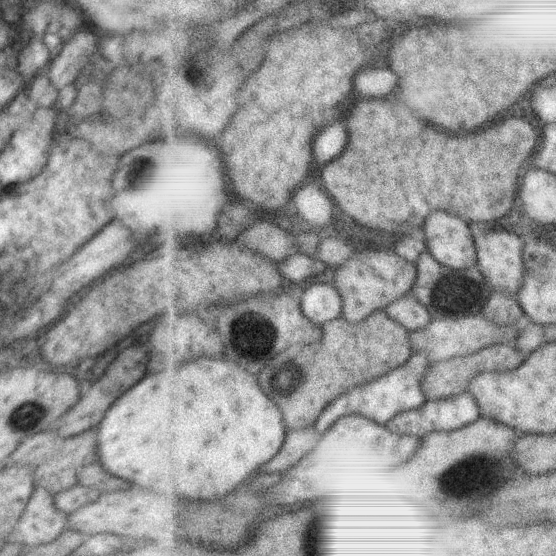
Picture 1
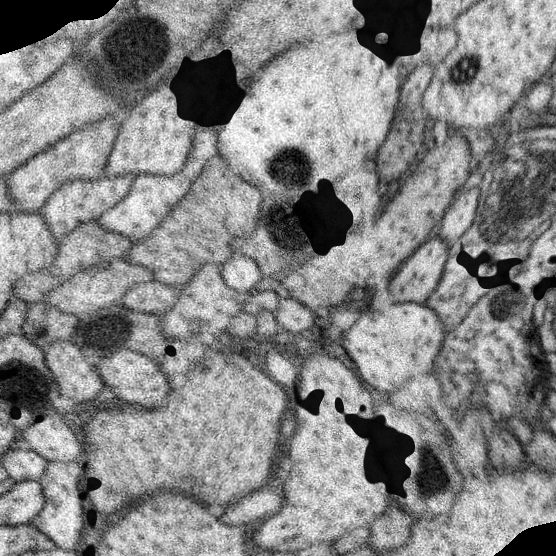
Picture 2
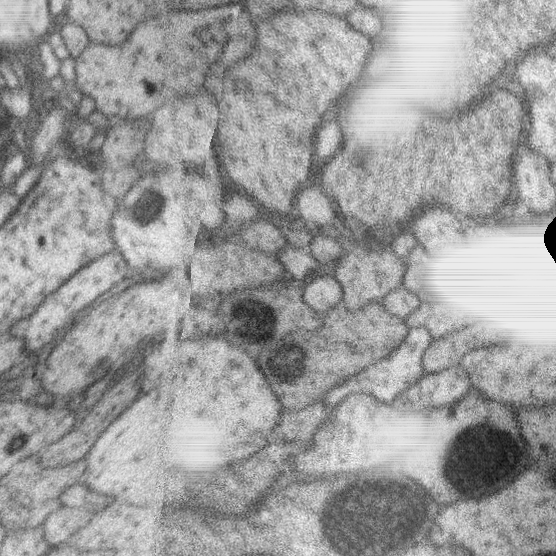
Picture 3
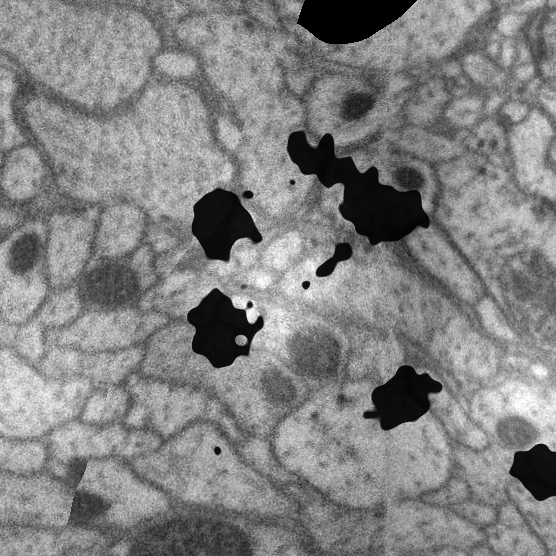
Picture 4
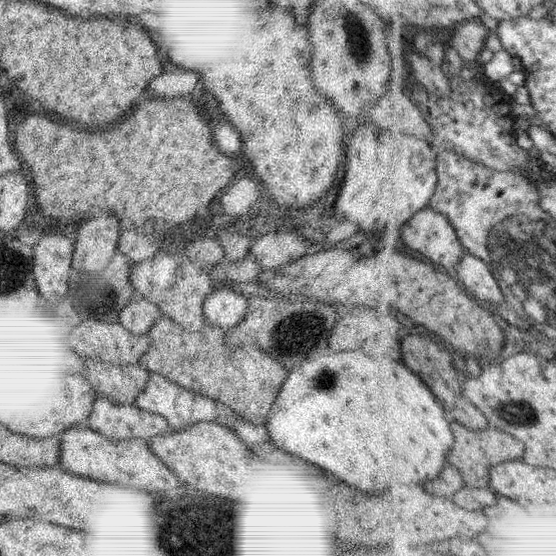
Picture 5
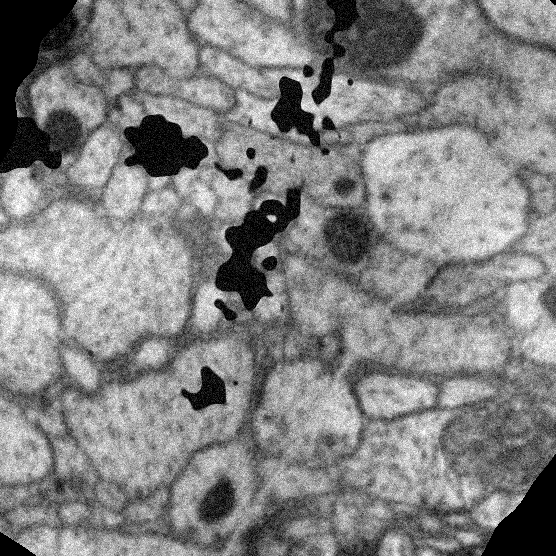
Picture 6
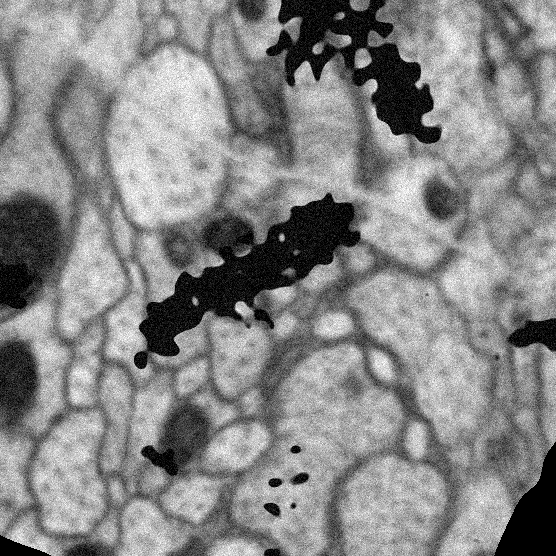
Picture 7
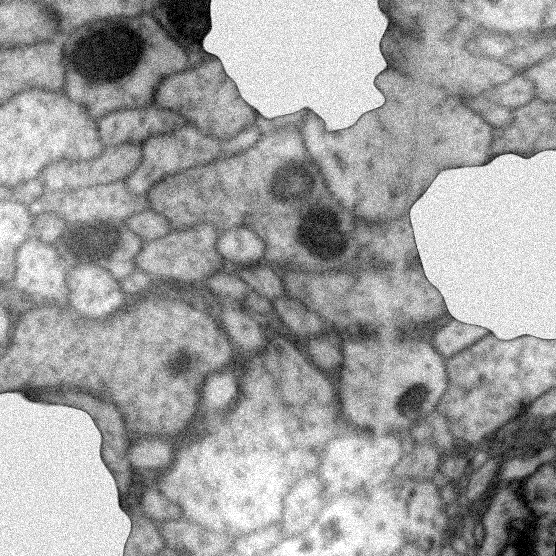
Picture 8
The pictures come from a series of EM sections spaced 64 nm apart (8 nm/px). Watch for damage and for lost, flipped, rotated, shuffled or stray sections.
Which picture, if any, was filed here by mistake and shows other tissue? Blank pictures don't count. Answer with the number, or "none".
none

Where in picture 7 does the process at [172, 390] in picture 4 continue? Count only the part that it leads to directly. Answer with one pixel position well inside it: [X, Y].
[123, 323]

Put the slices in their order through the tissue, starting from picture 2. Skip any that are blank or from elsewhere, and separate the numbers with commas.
2, 5, 6, 4, 1, 7, 8, 3

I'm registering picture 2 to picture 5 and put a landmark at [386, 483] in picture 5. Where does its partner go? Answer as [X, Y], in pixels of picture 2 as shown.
[311, 44]

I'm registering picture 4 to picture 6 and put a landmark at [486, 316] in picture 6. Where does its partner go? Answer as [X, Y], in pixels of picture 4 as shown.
[464, 379]

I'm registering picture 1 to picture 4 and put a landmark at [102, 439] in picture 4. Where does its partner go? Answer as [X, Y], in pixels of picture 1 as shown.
[443, 413]

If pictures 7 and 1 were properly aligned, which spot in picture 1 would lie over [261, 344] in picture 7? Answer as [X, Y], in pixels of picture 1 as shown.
[357, 265]

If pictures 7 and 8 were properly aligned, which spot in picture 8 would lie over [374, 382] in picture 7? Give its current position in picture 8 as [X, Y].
[193, 386]

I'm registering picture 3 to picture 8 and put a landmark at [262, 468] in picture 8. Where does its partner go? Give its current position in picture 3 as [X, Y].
[284, 69]

